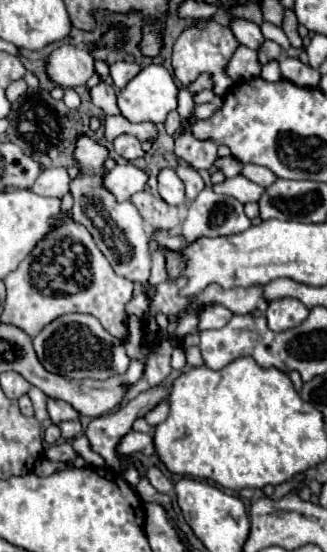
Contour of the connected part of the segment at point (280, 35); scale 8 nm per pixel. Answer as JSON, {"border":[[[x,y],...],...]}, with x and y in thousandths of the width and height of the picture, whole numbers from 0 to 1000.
{"border":[[[801,42],[795,53],[801,53],[801,60],[807,60],[813,71],[850,78],[869,92],[887,85],[887,74],[881,74],[881,67],[869,63],[869,56],[862,56],[856,49],[844,49],[844,45],[832,45],[832,42]]]}

